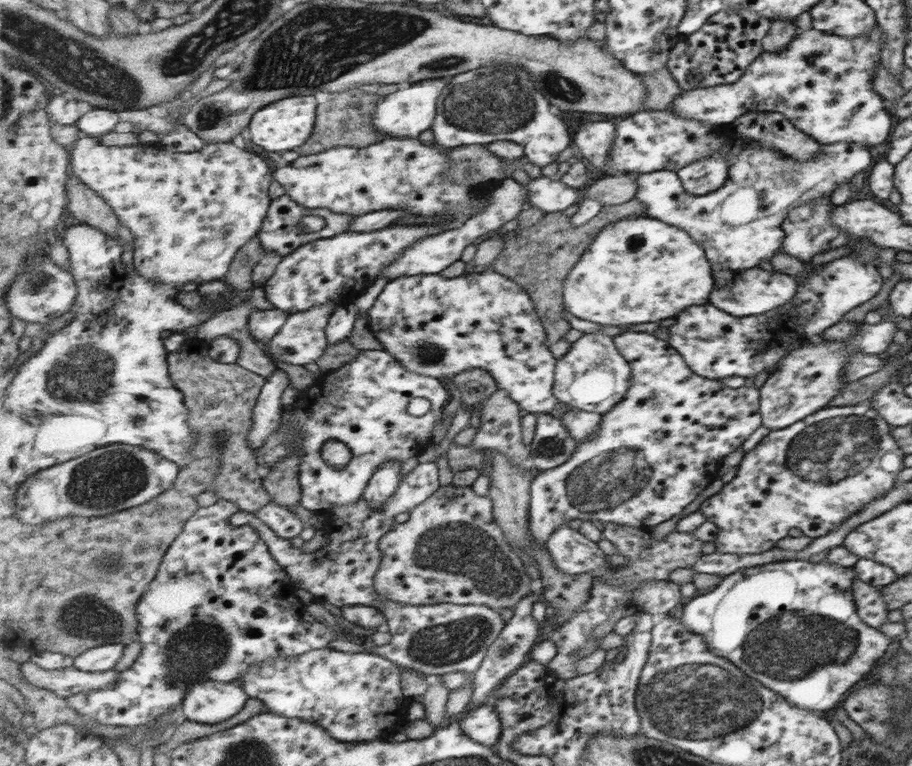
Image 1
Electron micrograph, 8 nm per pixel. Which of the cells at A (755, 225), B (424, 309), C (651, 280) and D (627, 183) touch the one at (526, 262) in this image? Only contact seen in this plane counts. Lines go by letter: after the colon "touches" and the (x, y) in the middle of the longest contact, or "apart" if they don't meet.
A: touches (643, 203)
B: touches (531, 298)
C: touches (587, 248)
D: touches (620, 203)

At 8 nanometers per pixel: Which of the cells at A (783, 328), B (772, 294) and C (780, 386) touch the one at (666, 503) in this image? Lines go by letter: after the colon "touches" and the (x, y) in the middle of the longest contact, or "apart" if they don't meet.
A: touches (687, 364)
B: apart
C: touches (758, 408)

